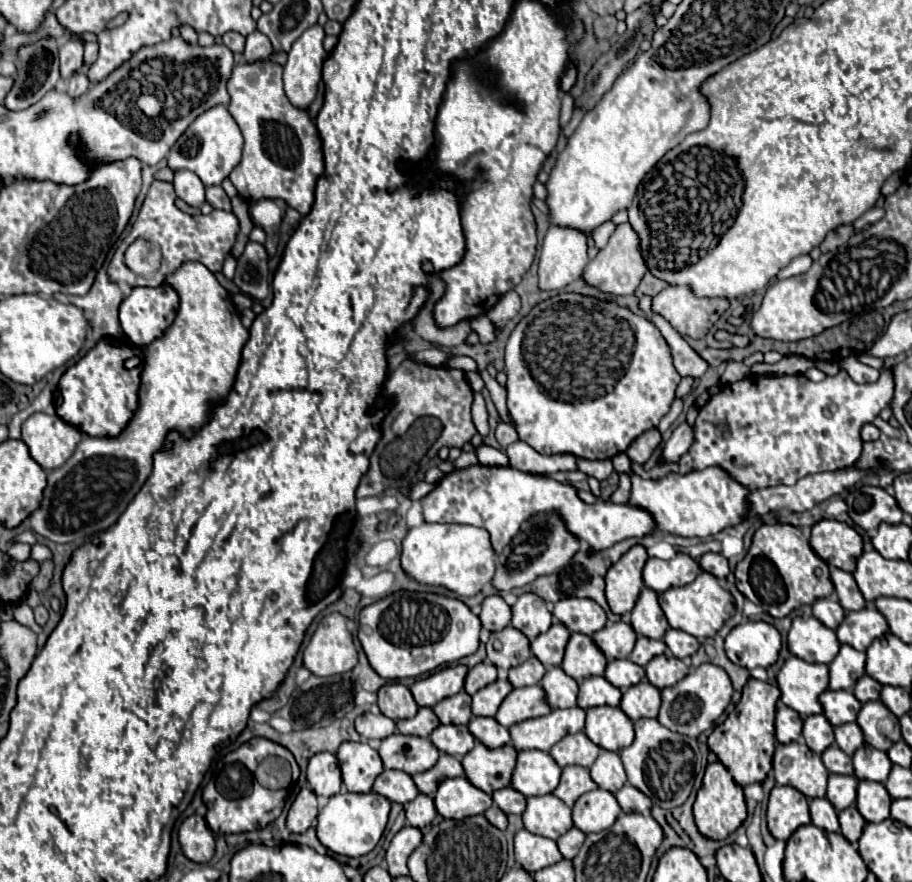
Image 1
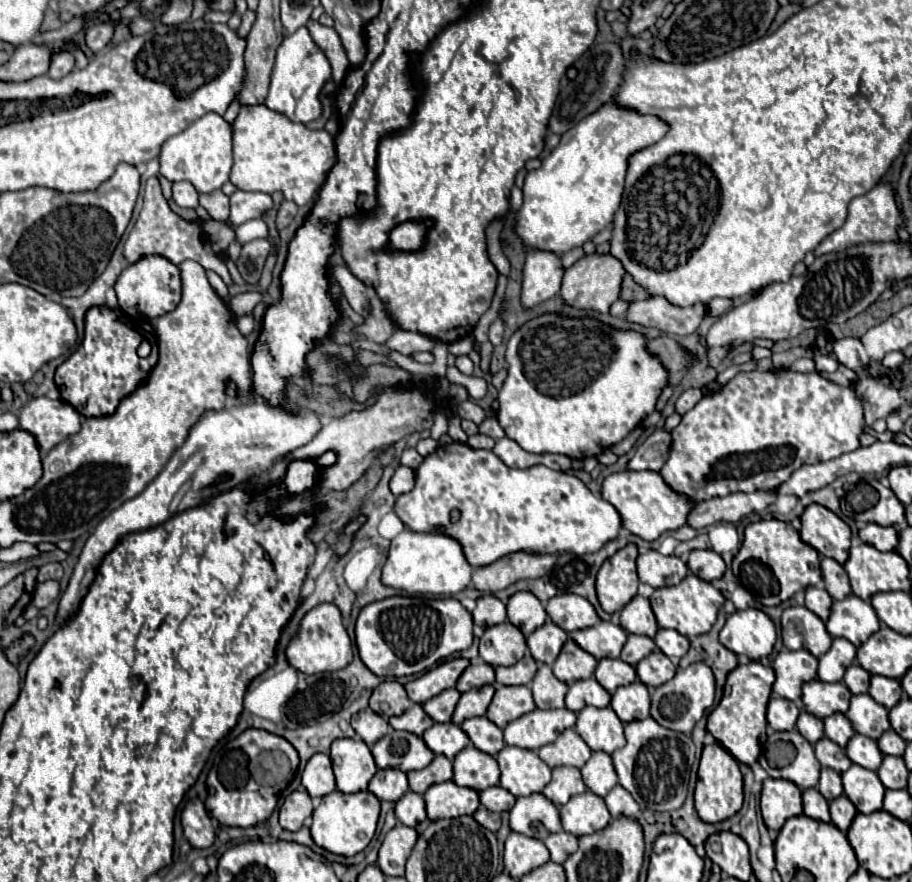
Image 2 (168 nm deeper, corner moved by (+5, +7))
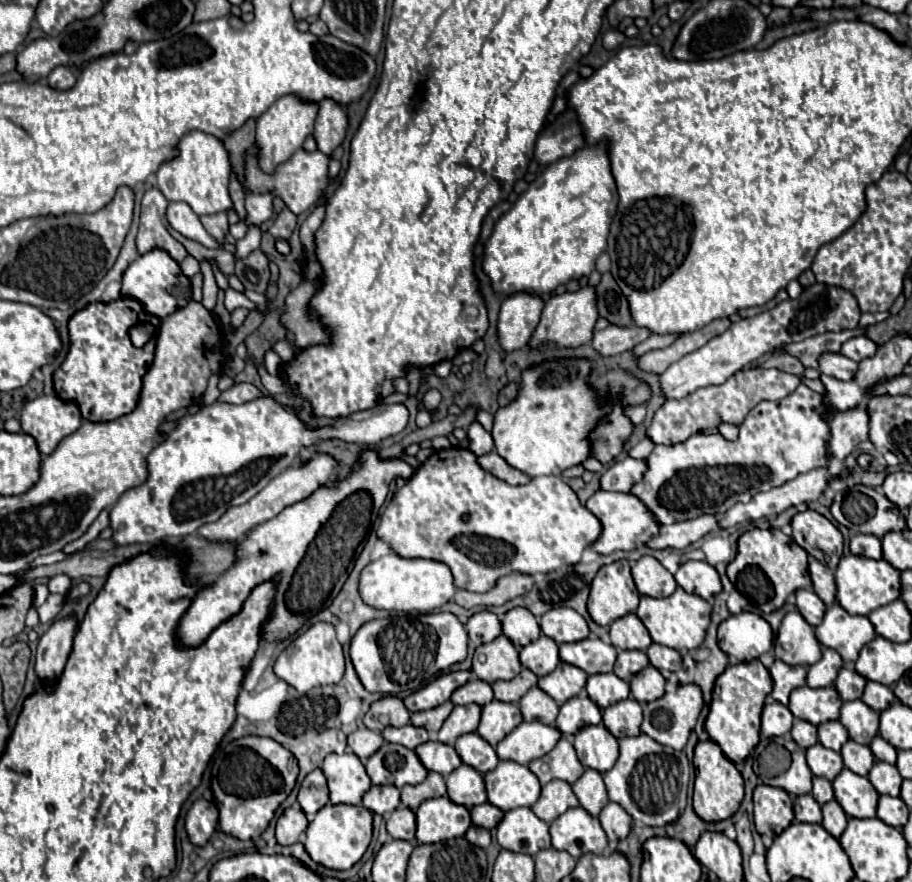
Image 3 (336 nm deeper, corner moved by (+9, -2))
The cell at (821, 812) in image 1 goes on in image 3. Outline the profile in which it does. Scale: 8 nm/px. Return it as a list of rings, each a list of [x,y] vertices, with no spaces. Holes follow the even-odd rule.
[[[809,794],[797,796],[797,800],[793,804],[793,812],[795,812],[797,822],[809,822],[809,824],[821,824],[823,822],[821,820],[821,806]]]

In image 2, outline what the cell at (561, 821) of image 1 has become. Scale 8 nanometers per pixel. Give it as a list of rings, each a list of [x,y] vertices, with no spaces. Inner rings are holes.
[[[541,793],[517,797],[517,803],[509,811],[509,827],[515,833],[543,841],[551,833],[561,831],[559,811]]]

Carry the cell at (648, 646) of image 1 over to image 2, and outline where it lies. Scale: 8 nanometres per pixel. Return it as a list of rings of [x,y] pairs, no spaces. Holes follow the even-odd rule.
[[[629,635],[627,643],[625,643],[623,651],[621,651],[621,659],[625,663],[629,663],[629,665],[637,665],[643,657],[647,657],[653,651],[655,651],[653,639],[643,637],[643,635]]]

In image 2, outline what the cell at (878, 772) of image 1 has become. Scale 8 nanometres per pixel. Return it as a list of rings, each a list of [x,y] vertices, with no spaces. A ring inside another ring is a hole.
[[[855,733],[849,739],[845,749],[847,749],[847,755],[853,763],[857,763],[865,769],[871,769],[871,771],[877,771],[877,767],[883,761],[883,753],[879,751],[879,745],[873,739],[869,739],[865,735],[859,735],[859,733]]]

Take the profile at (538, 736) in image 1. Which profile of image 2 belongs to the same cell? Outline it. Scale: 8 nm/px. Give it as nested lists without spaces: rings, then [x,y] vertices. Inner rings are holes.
[[[535,709],[505,727],[505,743],[521,749],[539,749],[553,743],[565,729],[575,727],[575,713],[569,709]]]

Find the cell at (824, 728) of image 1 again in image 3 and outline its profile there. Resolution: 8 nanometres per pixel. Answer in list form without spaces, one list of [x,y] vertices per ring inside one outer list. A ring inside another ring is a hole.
[[[795,720],[791,734],[793,734],[793,740],[799,744],[799,748],[803,748],[803,750],[807,750],[807,748],[811,748],[813,744],[819,742],[817,726],[813,726],[805,720]]]

